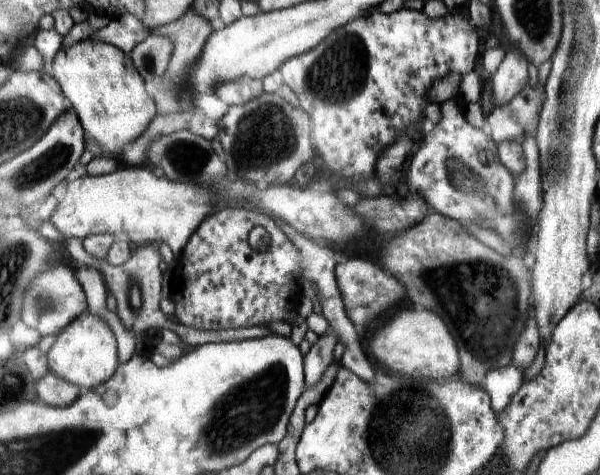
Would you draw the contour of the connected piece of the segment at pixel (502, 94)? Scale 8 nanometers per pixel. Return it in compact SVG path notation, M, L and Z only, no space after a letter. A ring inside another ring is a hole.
M517 48L511 49L504 55L499 69L492 79L492 91L495 106L509 103L527 85L528 59Z

